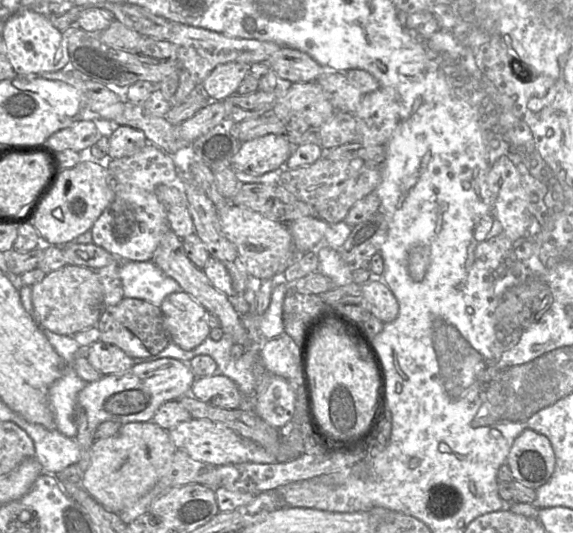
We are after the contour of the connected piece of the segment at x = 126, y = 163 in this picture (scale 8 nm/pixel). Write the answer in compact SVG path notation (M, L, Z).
M147 143L132 156L107 160L106 167L114 180L115 198L91 228L93 244L124 261L151 261L164 232L170 230L167 207L156 197L155 189L167 185L182 189L182 177L172 157Z

